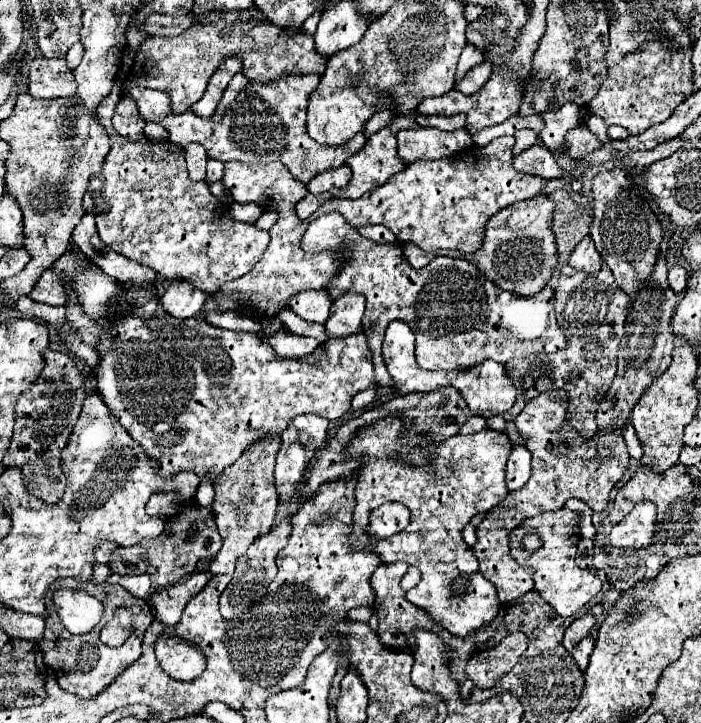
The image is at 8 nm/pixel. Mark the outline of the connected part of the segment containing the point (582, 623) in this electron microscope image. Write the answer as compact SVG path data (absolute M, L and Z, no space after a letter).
M597 604L591 608L591 611L589 611L587 615L583 615L581 619L575 619L575 621L567 627L565 637L563 637L563 645L565 645L567 651L571 651L581 639L585 639L585 637L591 633L593 625L597 623L597 618L603 613L603 610L603 606Z

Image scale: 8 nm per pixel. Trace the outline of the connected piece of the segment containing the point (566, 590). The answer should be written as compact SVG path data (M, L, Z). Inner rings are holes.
M567 507L559 511L549 511L543 515L537 515L533 519L527 519L521 527L517 527L511 533L511 555L517 563L529 565L535 569L535 591L541 595L543 601L547 601L561 617L575 615L583 605L587 605L602 588L602 582L595 573L581 571L575 565L575 551L579 541L579 527L577 527L577 513L569 511ZM525 531L533 531L541 537L543 545L539 551L529 553L521 541L527 535Z

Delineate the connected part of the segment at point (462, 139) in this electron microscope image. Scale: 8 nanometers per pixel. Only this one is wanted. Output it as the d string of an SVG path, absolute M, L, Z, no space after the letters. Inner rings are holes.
M417 127L401 129L397 133L397 155L403 159L405 165L411 165L419 159L449 157L471 145L471 135L465 129L447 133L433 127Z

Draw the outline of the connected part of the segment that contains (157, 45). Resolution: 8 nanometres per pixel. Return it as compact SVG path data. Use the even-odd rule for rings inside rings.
M205 13L203 17L199 17L195 21L195 25L191 25L185 33L177 35L177 37L169 37L169 39L161 39L161 37L149 37L149 41L141 43L141 49L137 51L137 57L133 59L131 69L127 71L125 77L125 85L131 88L134 85L139 87L151 87L151 89L163 89L171 96L171 109L173 113L185 113L187 109L191 109L193 103L197 103L207 87L209 81L209 67L217 67L221 65L221 61L227 55L235 55L239 53L245 61L245 77L251 83L267 83L273 81L277 77L287 77L287 75L309 75L309 73L323 73L327 61L321 59L321 55L315 51L315 43L311 35L305 33L297 33L297 35L289 35L285 33L285 29L269 23L269 21L241 21L239 13Z

